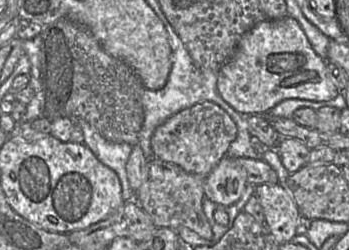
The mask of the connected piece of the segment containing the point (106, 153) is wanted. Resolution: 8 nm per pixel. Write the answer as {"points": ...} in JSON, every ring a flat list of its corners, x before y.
{"points":[[70,118,79,126,84,135,84,144,91,149,97,159,114,170,122,185,124,200,133,200,134,191,131,189,126,172,126,164,133,146,127,143,116,143,102,137,86,120]]}

